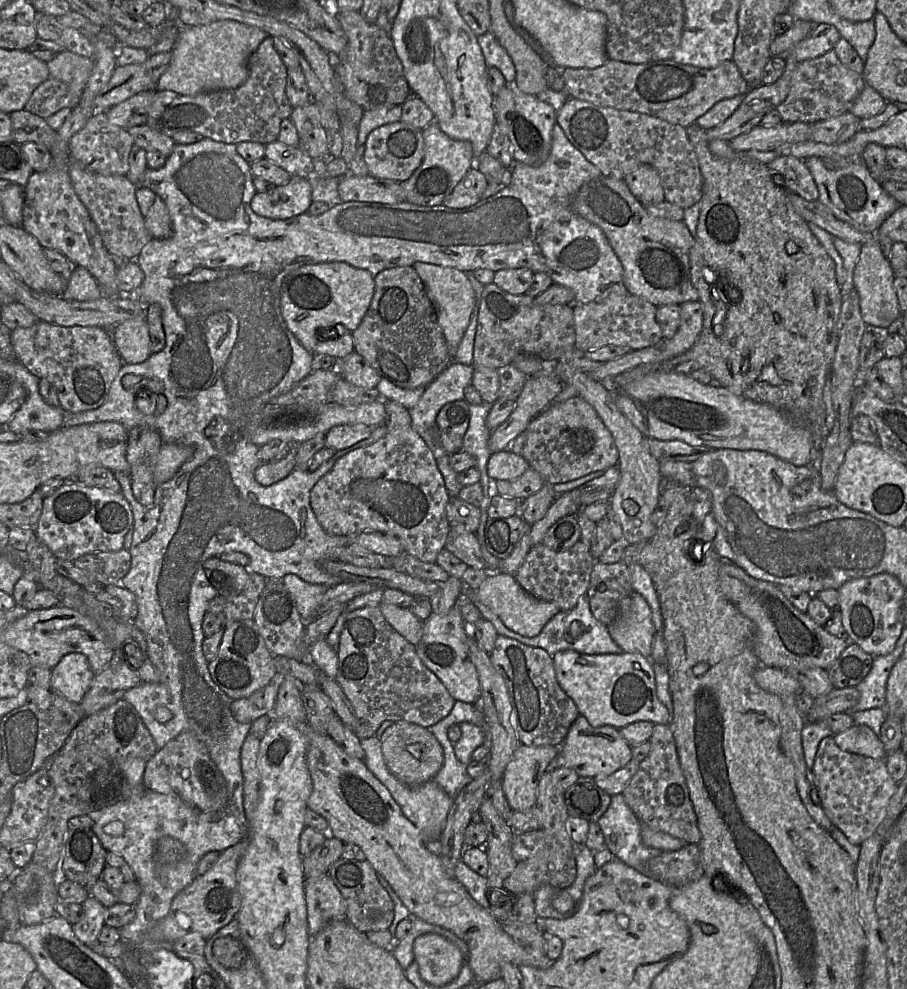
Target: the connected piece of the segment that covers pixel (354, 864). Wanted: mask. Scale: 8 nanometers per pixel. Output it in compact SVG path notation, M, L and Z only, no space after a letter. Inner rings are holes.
M342 856L331 865L327 873L344 898L346 919L357 930L367 933L389 929L394 919L394 903L379 883L377 872L367 860L346 859Z

